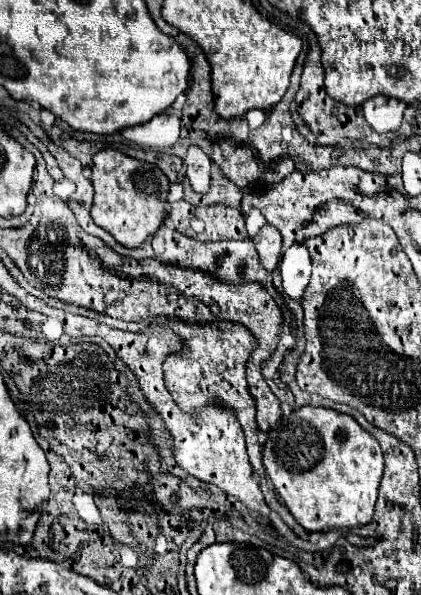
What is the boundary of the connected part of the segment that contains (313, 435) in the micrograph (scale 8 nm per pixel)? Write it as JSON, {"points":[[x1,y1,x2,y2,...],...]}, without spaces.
{"points":[[303,406,293,410,287,418,281,418,271,426,269,438,263,444,263,466,289,512,307,532,359,528,373,518,377,488,383,476,383,452,379,442,347,414,323,406]]}

